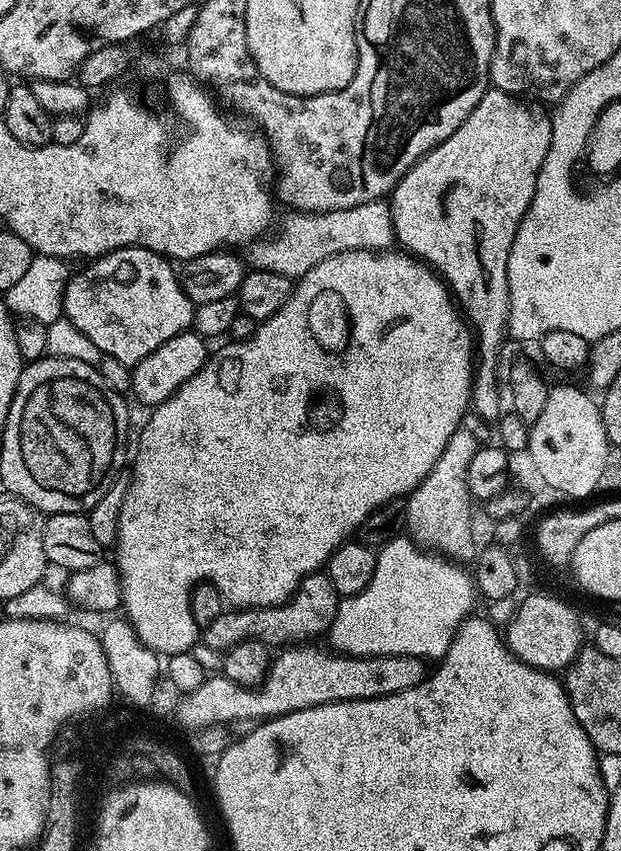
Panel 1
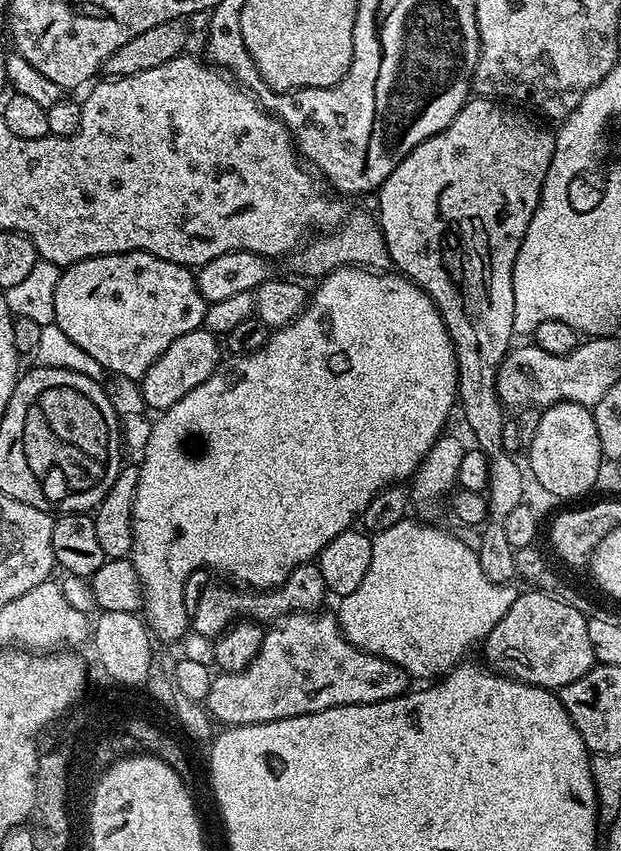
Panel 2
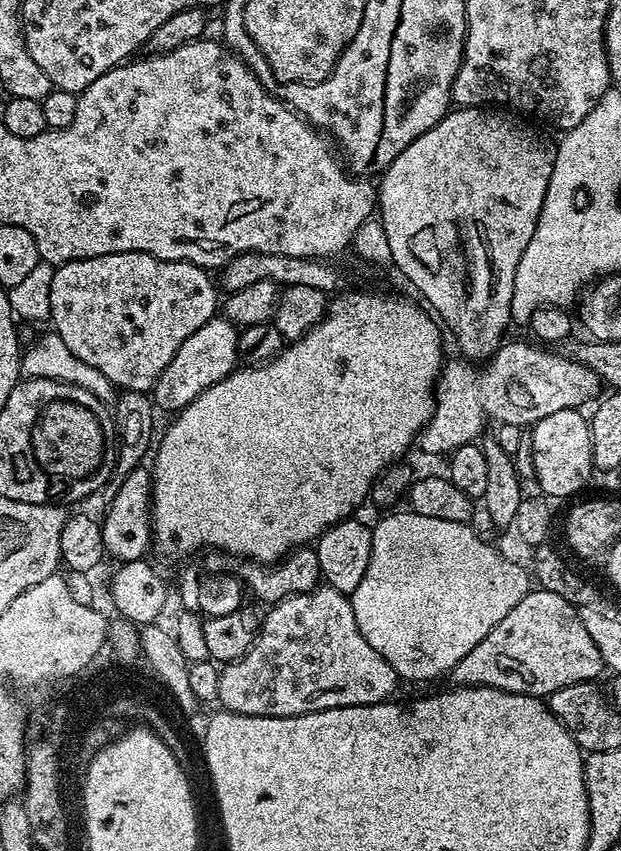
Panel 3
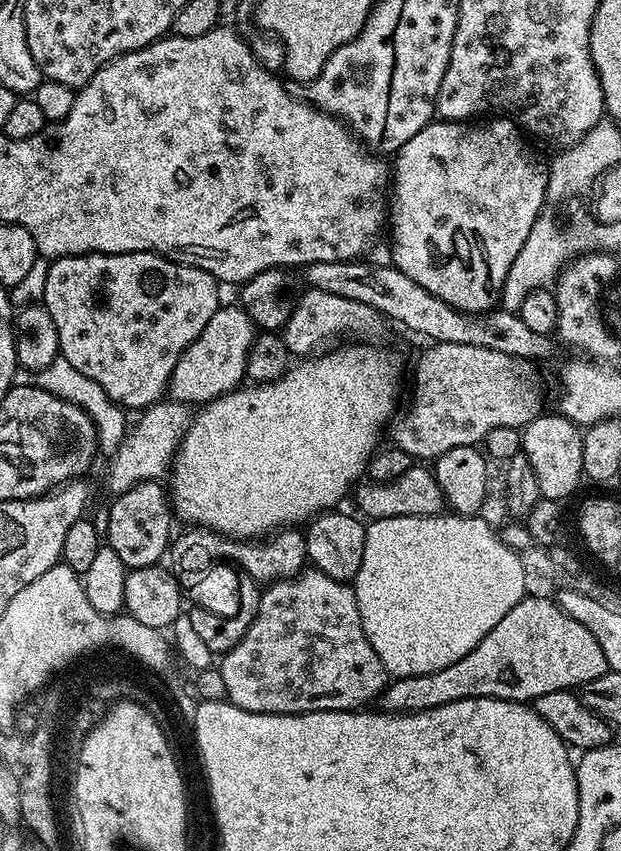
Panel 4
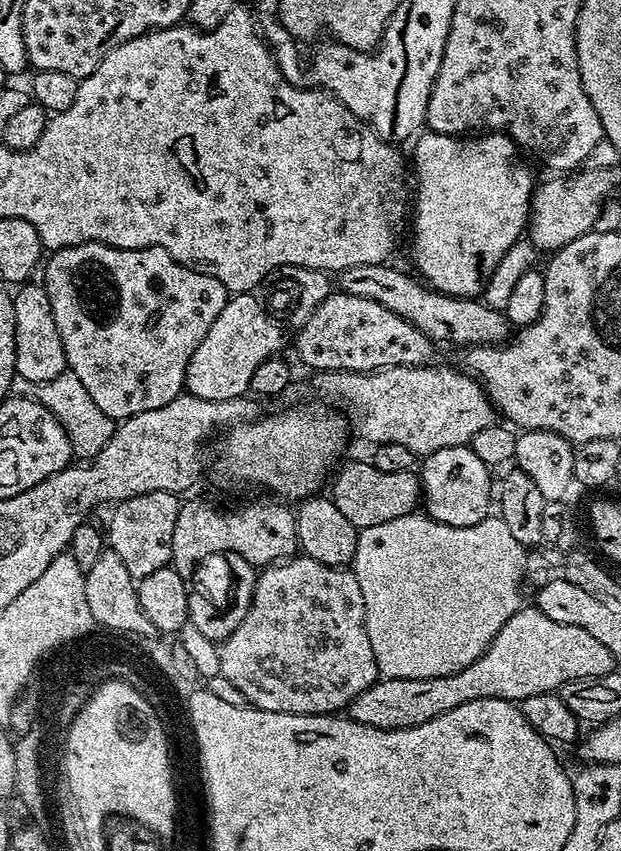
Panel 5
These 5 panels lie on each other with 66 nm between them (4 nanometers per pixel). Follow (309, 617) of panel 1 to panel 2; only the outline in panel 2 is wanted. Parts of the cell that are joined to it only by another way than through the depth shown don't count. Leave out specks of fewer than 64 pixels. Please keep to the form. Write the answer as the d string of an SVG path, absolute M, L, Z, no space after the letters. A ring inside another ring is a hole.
M309 562L298 566L277 588L263 590L240 590L237 596L212 596L200 609L190 616L190 628L193 633L215 638L224 633L229 626L238 620L258 620L275 622L290 612L311 612L319 609L324 596L329 595L326 582L322 578L319 563ZM320 604L320 605L319 605Z

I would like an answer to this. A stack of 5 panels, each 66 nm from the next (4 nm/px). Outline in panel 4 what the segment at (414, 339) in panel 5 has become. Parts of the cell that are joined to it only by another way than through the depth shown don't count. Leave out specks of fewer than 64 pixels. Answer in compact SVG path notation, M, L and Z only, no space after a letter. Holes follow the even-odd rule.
M308 288L299 293L292 305L292 312L282 329L284 344L296 358L308 358L319 353L327 340L336 342L372 342L386 325L385 317L362 302L350 302L350 298L338 298L338 294L326 294L326 290Z

